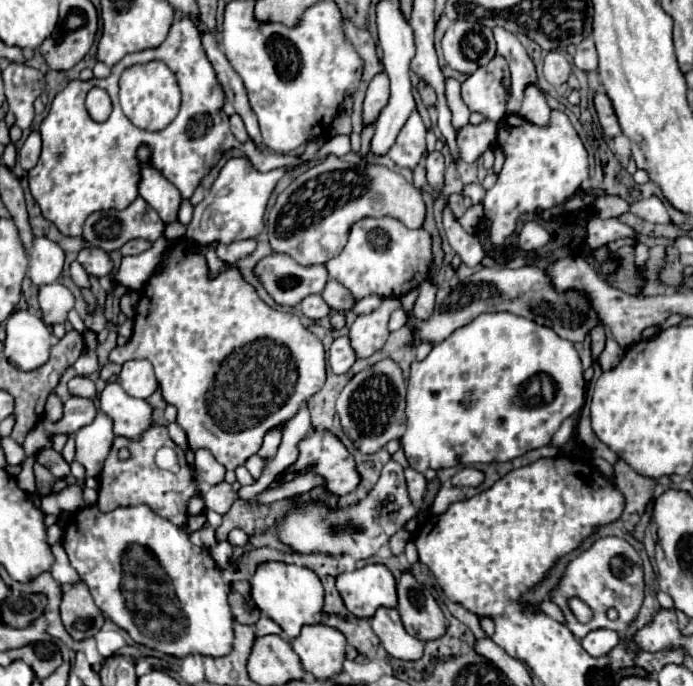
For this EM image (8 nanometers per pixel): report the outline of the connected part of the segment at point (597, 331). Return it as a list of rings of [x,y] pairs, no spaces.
[[[595,326],[593,330],[591,330],[591,356],[593,356],[593,360],[597,362],[597,358],[599,358],[599,354],[603,352],[603,348],[605,348],[605,328],[603,326]]]

